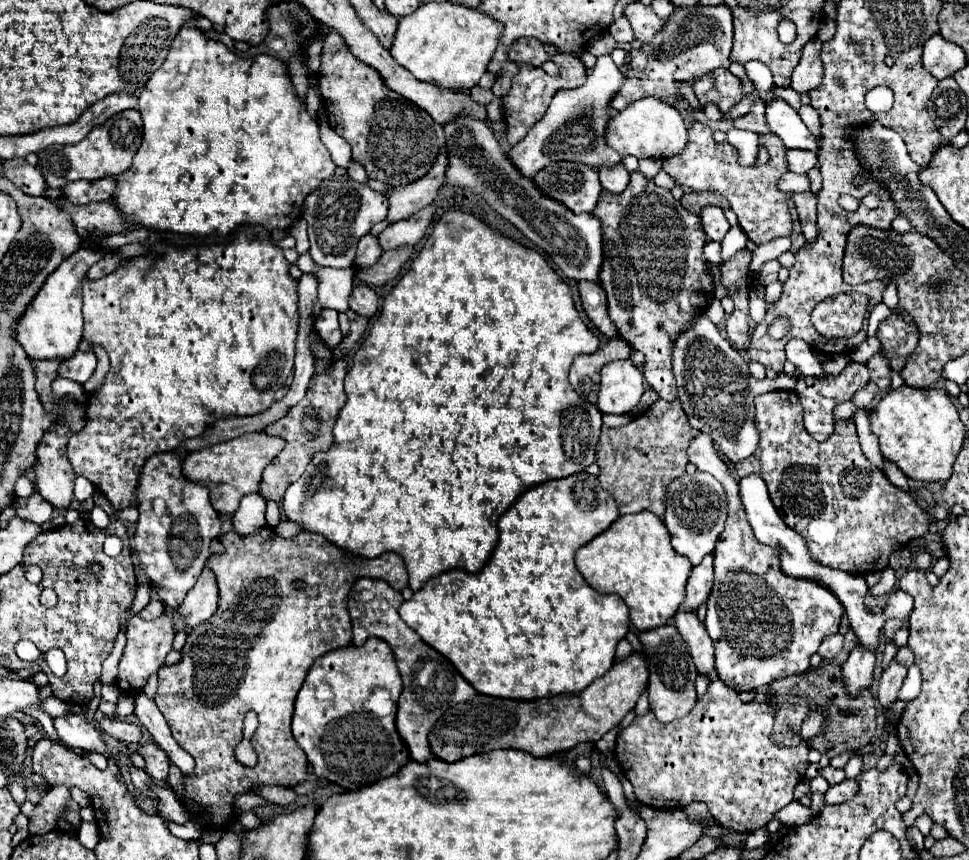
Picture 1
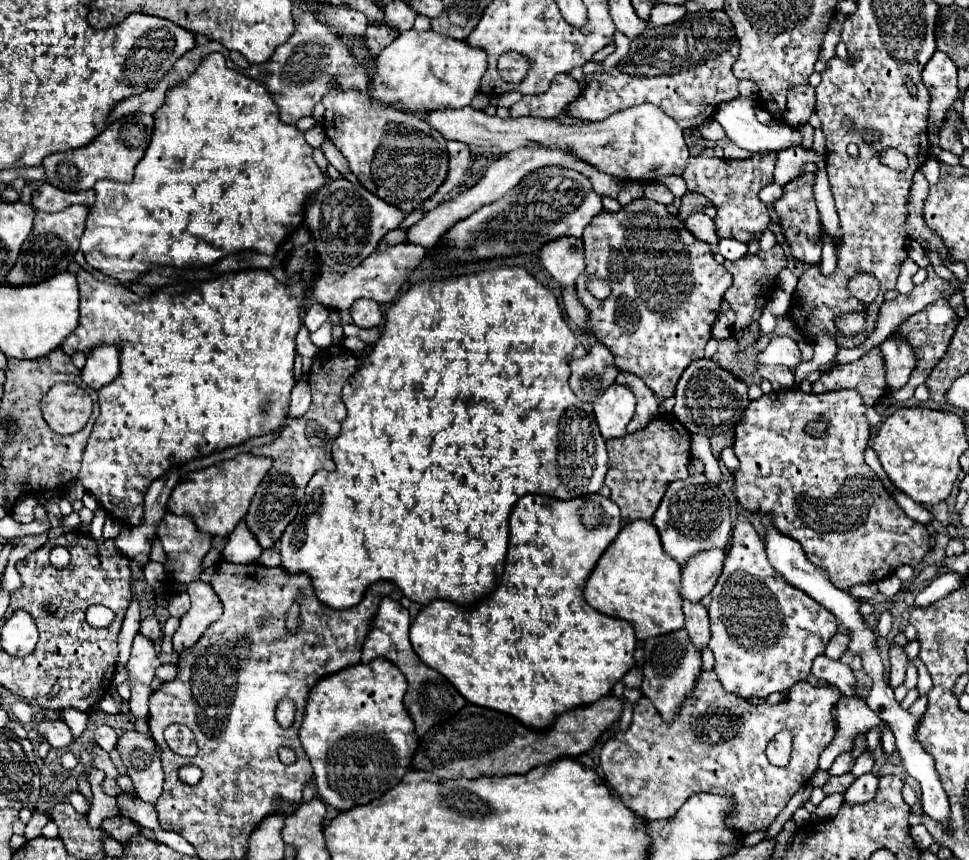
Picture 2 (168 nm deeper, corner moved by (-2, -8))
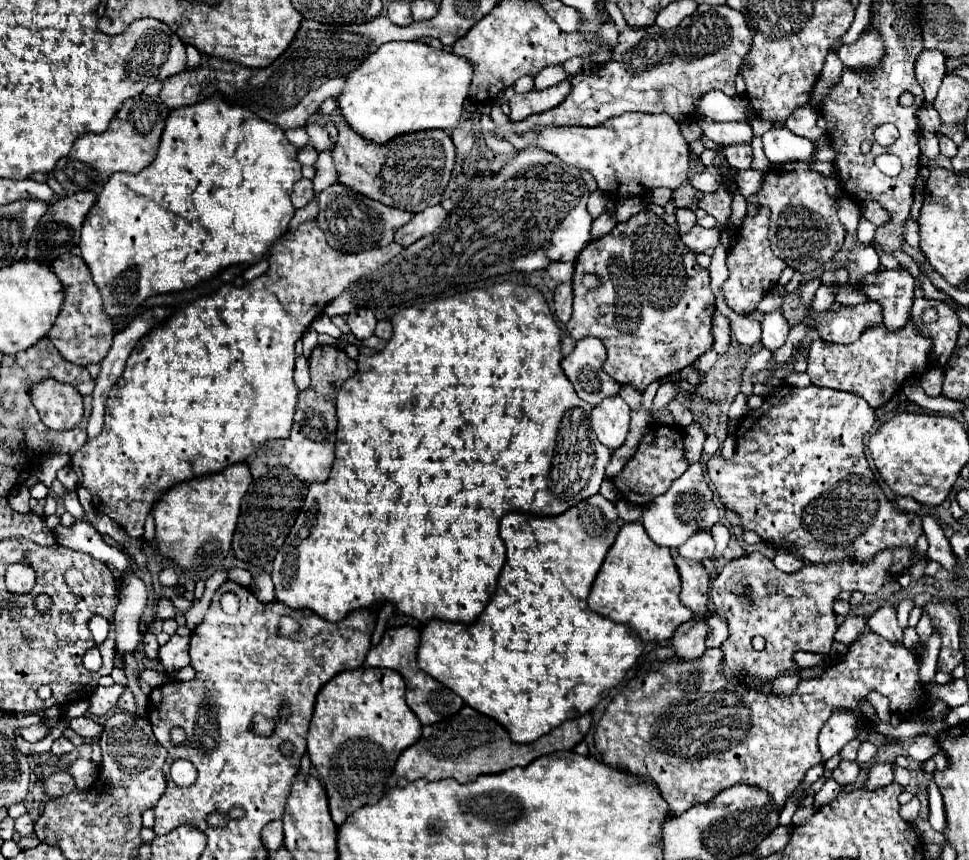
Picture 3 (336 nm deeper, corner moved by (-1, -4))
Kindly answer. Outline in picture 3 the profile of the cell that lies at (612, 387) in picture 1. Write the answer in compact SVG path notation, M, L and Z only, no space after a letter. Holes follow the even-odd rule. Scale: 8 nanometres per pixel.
M611 396L603 400L591 412L591 426L609 450L617 450L623 446L625 436L629 432L629 406L621 396Z

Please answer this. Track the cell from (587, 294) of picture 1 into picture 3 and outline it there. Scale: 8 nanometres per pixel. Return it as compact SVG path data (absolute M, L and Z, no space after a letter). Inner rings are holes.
M559 284L553 294L553 304L555 304L555 316L561 322L569 322L571 318L571 302L573 302L573 288L571 284Z

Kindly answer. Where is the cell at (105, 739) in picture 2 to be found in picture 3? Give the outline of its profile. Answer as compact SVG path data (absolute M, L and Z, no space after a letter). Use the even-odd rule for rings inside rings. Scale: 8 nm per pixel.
M81 716L81 718L73 718L71 722L69 722L69 726L79 734L79 736L83 736L83 738L93 738L93 736L97 736L97 734L101 734L101 724L97 724L97 722L93 722L91 718L87 718L87 716Z

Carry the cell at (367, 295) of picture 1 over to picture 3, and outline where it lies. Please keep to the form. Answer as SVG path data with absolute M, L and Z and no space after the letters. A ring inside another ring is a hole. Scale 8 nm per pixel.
M357 308L347 316L347 324L357 340L365 340L365 338L373 336L377 318L369 308Z

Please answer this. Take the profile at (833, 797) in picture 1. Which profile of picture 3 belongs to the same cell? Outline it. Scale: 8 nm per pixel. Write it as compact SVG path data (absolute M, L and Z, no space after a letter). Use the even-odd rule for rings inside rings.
M873 764L869 768L869 780L867 780L867 790L883 788L893 782L893 764Z

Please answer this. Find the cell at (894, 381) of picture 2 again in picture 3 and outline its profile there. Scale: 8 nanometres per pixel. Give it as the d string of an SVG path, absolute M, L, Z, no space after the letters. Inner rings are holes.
M903 264L895 270L879 270L863 276L861 290L867 300L879 302L889 330L899 330L907 324L907 312L913 304L913 282L915 278Z

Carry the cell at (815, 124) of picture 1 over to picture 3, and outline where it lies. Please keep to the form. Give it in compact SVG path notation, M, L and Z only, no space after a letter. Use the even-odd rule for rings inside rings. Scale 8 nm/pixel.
M821 286L815 294L815 300L813 300L811 308L829 308L833 304L835 290L837 290L837 286Z

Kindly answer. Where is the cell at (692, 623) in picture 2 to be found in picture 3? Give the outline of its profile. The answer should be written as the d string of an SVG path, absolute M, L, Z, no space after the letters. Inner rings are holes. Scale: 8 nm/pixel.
M675 554L675 566L681 576L681 602L691 608L697 618L709 616L709 572L703 564L695 564L691 560L683 560Z

